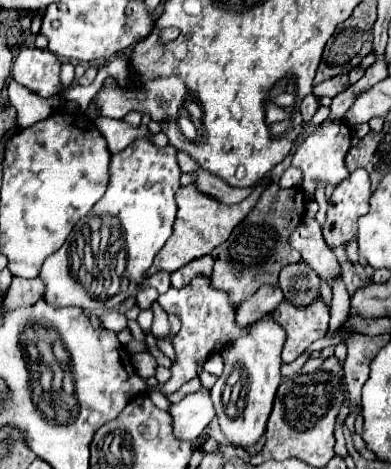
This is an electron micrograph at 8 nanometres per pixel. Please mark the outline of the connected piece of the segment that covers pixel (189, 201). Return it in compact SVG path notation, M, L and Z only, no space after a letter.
M194 183L180 187L176 193L178 215L176 215L176 223L174 223L174 233L168 239L168 243L158 251L152 267L148 269L148 275L156 273L156 271L172 273L172 271L184 267L188 261L212 253L212 249L218 247L220 243L224 243L230 237L232 229L246 219L246 215L254 209L254 205L258 203L258 199L266 187L268 187L268 183L258 183L256 187L252 187L252 193L236 205L226 205L226 203L220 203L218 199L212 199L210 195L202 193Z

